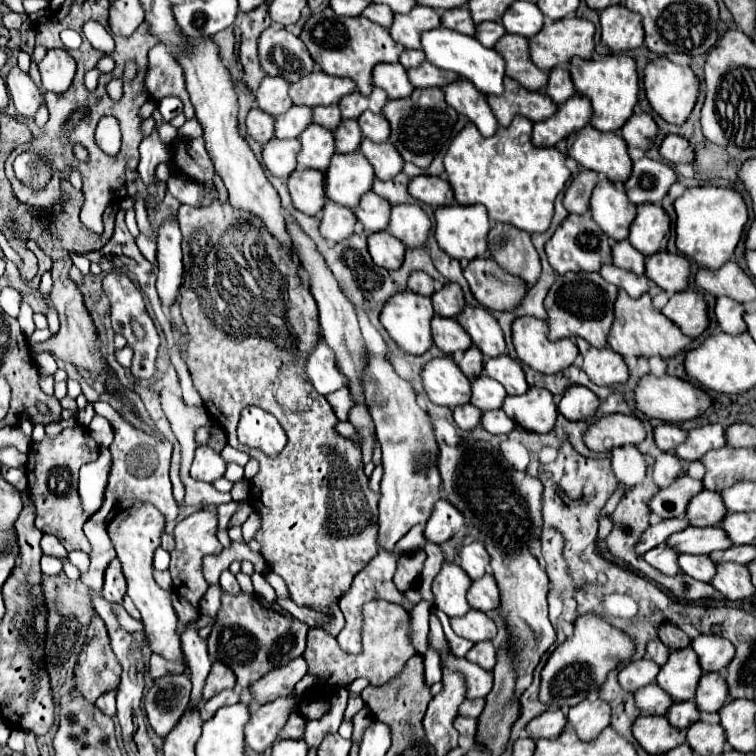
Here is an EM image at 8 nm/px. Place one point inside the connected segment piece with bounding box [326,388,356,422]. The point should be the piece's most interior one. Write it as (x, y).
(341, 400)

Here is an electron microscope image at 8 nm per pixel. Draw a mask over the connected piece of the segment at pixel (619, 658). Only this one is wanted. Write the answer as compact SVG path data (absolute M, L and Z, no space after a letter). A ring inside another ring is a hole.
M594 612L578 616L574 622L574 634L550 654L542 670L542 702L548 708L564 708L582 702L592 690L598 690L604 684L610 670L614 670L620 662L630 660L632 654L634 642L626 632L612 626Z

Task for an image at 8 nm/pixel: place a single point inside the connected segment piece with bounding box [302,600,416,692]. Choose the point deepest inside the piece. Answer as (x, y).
(385, 649)

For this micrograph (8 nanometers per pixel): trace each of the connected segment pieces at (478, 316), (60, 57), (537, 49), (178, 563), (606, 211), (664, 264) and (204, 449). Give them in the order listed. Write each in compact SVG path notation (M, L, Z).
M466 306L462 314L458 314L458 322L470 334L472 342L482 350L484 358L496 358L498 354L504 354L504 334L488 310Z
M48 50L44 60L38 64L42 88L48 92L62 94L70 88L70 82L74 78L74 58L66 50Z
M576 16L550 22L538 34L534 34L530 38L530 52L532 52L530 54L532 62L544 72L548 72L556 66L566 66L574 56L590 60L594 54L594 24L590 20L576 18Z
M202 508L198 512L194 512L192 516L184 518L174 530L176 548L170 552L172 554L170 574L174 580L174 590L176 590L176 594L184 596L196 610L200 610L198 602L208 590L208 582L204 580L204 574L202 574L202 560L204 560L204 556L220 554L220 550L222 550L222 544L216 538L216 528L218 528L216 510L214 508Z
M600 176L590 200L594 222L614 240L628 238L630 224L636 216L636 206L628 200L626 192L616 188L610 180Z
M658 252L646 260L646 276L666 292L686 290L690 280L690 260L682 254Z
M198 446L196 448L196 456L190 468L190 476L194 480L202 480L202 482L212 482L224 476L226 470L226 462L220 458L218 452L210 450L208 446Z

